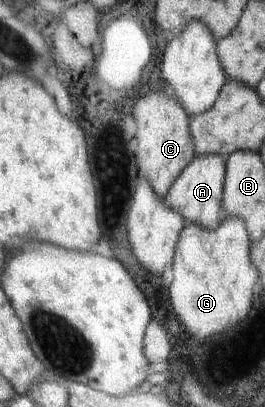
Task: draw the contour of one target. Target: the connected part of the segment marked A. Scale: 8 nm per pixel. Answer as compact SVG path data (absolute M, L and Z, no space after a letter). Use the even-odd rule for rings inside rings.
M209 154L209 156L197 156L192 158L181 176L173 186L169 188L167 196L164 198L165 204L181 214L185 223L197 224L205 230L215 230L225 217L224 209L224 183L225 183L226 160L219 154Z

